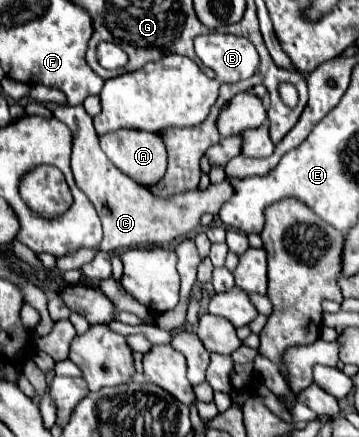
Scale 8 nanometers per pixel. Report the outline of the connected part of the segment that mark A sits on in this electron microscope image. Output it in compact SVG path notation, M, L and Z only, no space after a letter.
M115 131L111 135L99 137L99 141L101 141L101 149L115 163L115 167L121 169L125 175L129 175L131 179L135 179L135 183L149 187L155 185L165 175L167 153L159 135L151 135L143 131Z

